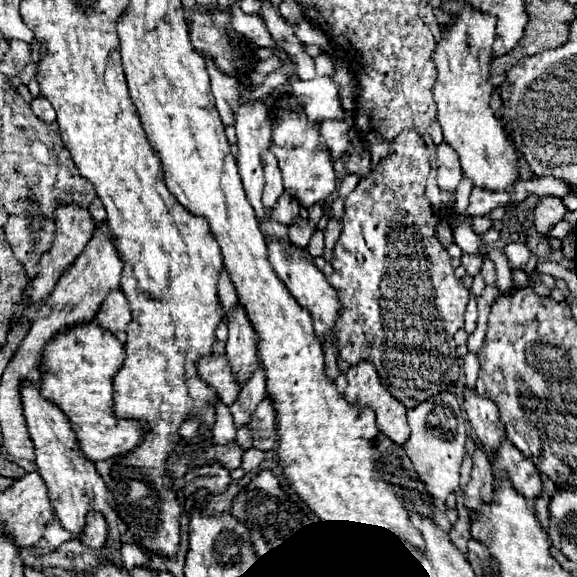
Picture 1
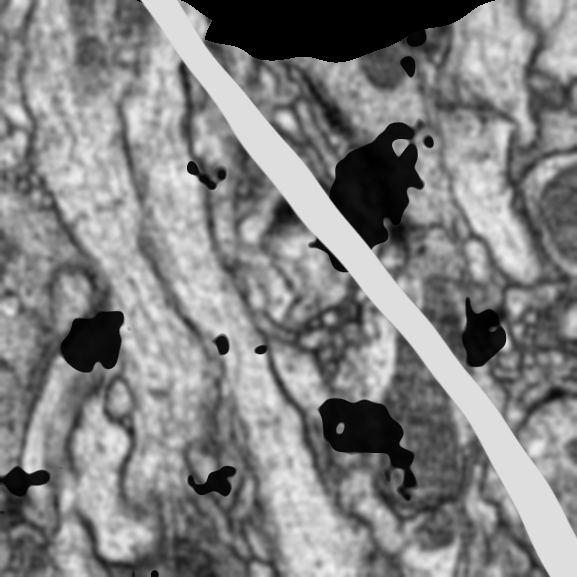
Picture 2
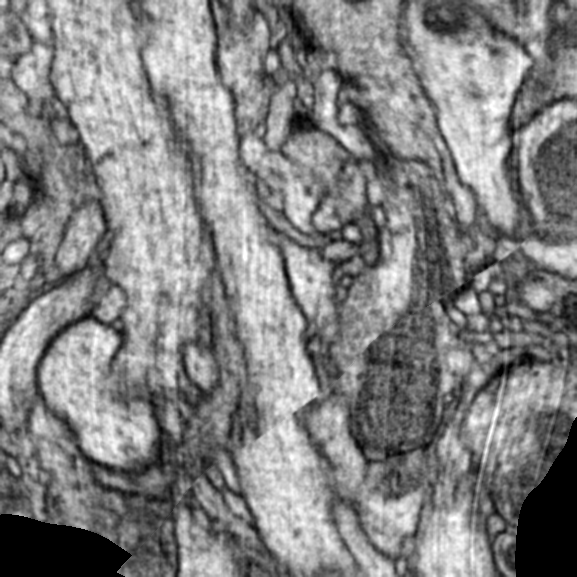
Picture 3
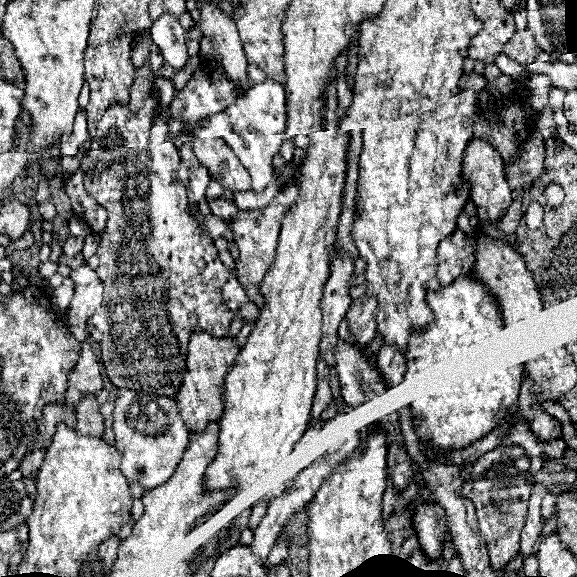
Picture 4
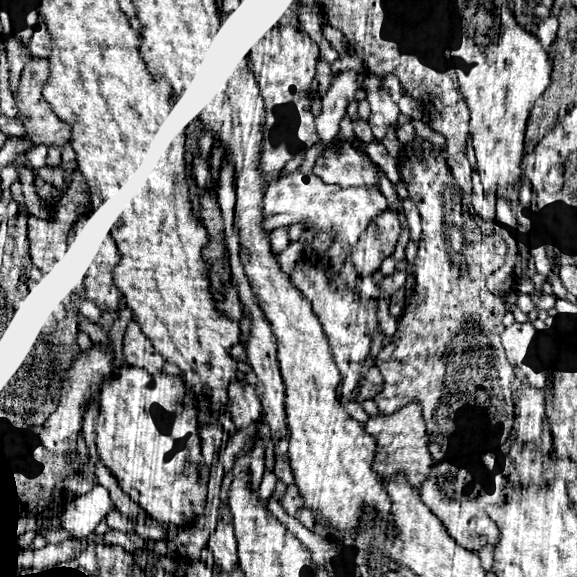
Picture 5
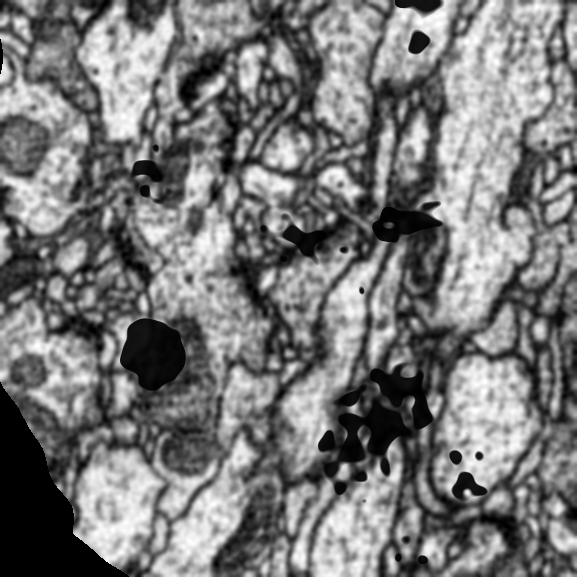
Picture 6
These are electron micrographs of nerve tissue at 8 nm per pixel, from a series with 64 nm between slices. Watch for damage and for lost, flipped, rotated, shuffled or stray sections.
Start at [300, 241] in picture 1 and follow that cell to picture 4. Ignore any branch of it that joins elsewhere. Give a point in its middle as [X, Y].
[226, 210]

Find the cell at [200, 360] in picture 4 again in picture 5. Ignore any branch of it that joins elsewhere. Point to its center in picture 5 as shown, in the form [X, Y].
[401, 455]

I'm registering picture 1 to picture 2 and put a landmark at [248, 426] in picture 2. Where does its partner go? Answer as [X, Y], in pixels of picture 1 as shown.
[254, 319]

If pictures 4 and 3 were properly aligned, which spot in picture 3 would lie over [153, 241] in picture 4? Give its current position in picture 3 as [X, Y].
[418, 285]

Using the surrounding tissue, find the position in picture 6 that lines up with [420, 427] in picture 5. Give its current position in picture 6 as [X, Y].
[224, 397]

